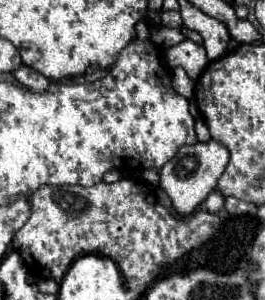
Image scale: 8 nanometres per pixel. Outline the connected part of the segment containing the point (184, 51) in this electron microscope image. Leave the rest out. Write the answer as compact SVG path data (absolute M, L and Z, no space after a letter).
M184 40L176 46L170 46L164 52L164 56L166 56L166 62L170 68L182 66L192 80L198 80L200 74L204 72L204 68L208 66L208 56L206 56L204 46L196 44L192 40Z

